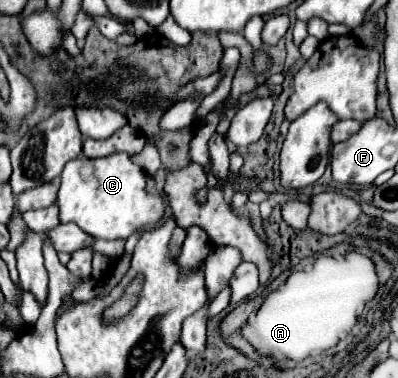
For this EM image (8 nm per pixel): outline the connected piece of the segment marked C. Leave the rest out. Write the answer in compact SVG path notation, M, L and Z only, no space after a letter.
M111 154L107 158L79 156L67 162L61 172L57 206L61 222L75 222L95 240L129 238L133 230L159 226L167 208L163 196L145 192L145 174L129 154Z

